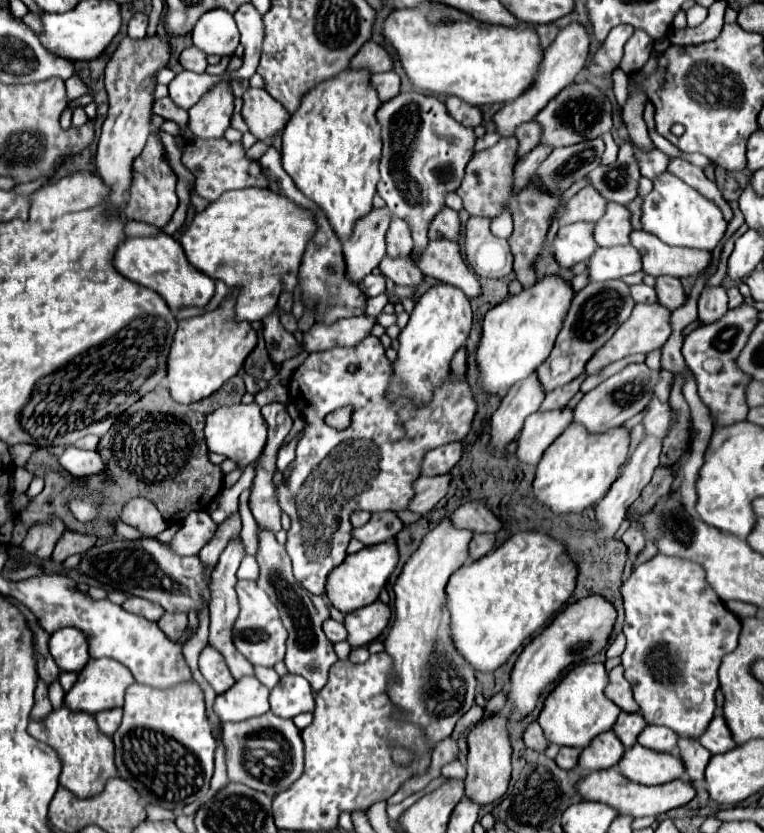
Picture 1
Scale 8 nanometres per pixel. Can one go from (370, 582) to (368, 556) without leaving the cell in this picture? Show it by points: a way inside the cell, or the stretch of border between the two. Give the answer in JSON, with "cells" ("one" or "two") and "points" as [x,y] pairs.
{"cells":"one","points":[[372,569]]}

